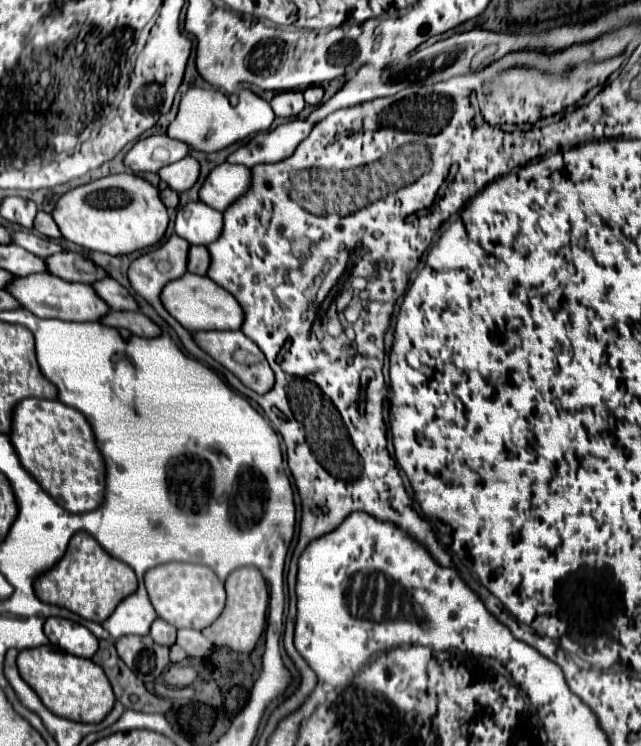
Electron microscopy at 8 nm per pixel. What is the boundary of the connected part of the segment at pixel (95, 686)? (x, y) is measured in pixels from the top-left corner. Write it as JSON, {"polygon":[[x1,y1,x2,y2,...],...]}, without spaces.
{"polygon":[[52,644,22,650,18,654,18,670,24,682,40,696,42,704,56,716,62,716,74,722,98,724,114,708,116,696,112,692,112,686,104,670,92,660,62,652]]}

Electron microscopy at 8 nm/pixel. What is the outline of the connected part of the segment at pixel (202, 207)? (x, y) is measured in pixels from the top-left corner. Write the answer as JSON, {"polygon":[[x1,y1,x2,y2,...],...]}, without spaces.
{"polygon":[[190,202,178,210,174,230,192,244,212,244,222,234,222,212,204,202]]}

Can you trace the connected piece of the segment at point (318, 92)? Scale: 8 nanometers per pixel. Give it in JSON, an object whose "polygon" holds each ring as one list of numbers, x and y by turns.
{"polygon":[[308,86,308,88,304,90,304,100,306,100,308,104,312,104,312,106,320,104,322,98,324,98,324,88,322,88,322,86]]}

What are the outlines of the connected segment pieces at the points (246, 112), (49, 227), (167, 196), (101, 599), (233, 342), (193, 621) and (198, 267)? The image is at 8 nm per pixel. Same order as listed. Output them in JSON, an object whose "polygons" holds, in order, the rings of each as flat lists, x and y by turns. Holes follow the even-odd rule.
{"polygons":[[[192,88,180,100,178,116,168,126,168,136,186,142,194,150,202,152,218,152,250,134,266,132,274,120,274,112,270,104,254,94,252,90,238,90,234,96,228,96,220,90,202,90]],[[44,210,38,212,38,218,34,220,34,230,38,230,40,234,44,234,48,238,60,238,62,236,56,222,54,222,54,218,52,218,52,214,48,214]],[[166,188,166,190,160,192,160,196,162,196,162,200,164,200,164,204,166,204,168,210,176,210,176,206,178,206,178,202,180,202,180,194,178,194,176,190]],[[78,532,70,540,64,558,38,578,36,596,46,604,68,608,86,620,102,624,126,596,136,592,136,588,138,580,130,566,112,558,90,534]],[[210,330,210,332,196,332,194,334,198,346,208,352,214,360,218,360,222,366,226,366,236,378,240,378,250,390,258,392,258,394,266,394,272,386,274,386,274,372,268,366,264,354,260,352,260,348,246,338,242,332,218,332,218,330]],[[166,562,166,564,154,566,152,570,146,572,144,584,146,584,150,602,156,610,156,614,176,628,204,630,222,614,224,604,226,604,226,592,222,590,224,584,204,564],[220,598,224,598,224,600,220,600]],[[192,246,190,248,190,258,188,258,188,272,206,276,210,266,210,252,206,246]]]}

